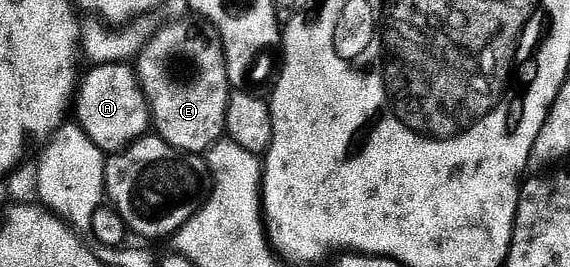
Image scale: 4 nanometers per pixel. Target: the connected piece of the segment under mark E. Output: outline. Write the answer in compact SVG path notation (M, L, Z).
M191 20L195 21L175 21L148 40L137 57L137 76L147 96L154 132L184 155L203 155L224 136L227 127L227 98L233 89L227 80L227 60L219 32L208 21Z

